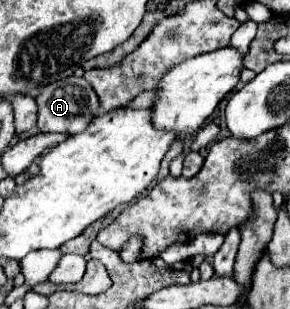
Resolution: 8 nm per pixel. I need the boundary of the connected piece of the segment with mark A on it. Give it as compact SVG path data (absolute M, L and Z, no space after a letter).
M75 75L65 77L63 81L55 81L55 85L47 85L39 89L35 101L39 107L37 127L41 129L41 133L67 133L67 135L81 133L89 127L91 119L101 111L99 97L93 91L93 87L83 77L75 77Z

